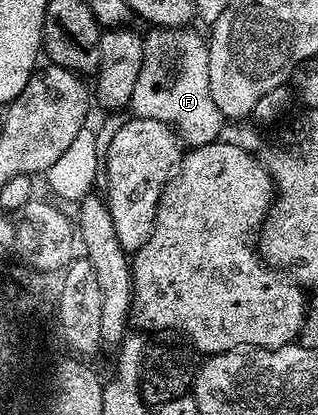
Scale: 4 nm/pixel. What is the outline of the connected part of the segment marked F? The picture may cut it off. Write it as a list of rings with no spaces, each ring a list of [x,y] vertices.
[[[154,31],[151,37],[145,38],[144,44],[146,46],[146,61],[142,65],[142,71],[144,74],[144,89],[146,85],[146,93],[150,97],[154,97],[154,109],[152,109],[152,116],[165,125],[169,125],[179,138],[187,146],[193,147],[195,145],[210,145],[213,141],[219,140],[223,136],[222,124],[224,124],[224,118],[220,110],[216,107],[216,103],[212,103],[212,87],[208,87],[208,41],[205,36],[202,37],[198,33],[186,33],[190,31]]]

